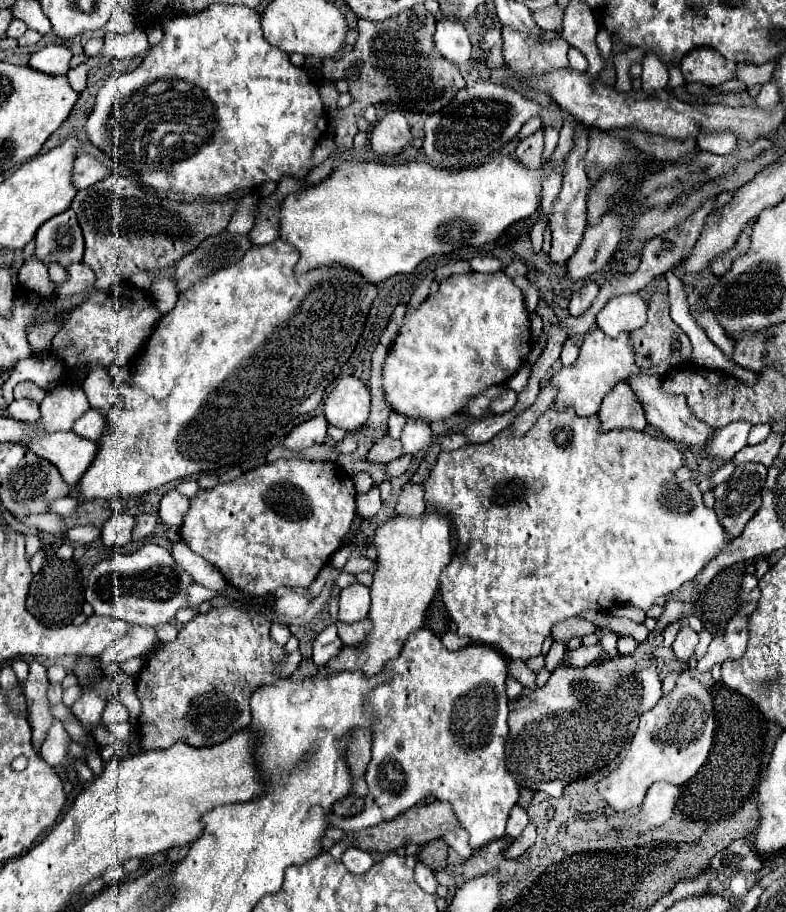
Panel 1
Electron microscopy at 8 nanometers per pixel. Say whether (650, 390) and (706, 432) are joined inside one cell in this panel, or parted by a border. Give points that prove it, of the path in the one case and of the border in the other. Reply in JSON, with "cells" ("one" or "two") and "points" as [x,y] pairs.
{"cells":"one","points":[[684,431],[702,436]]}

